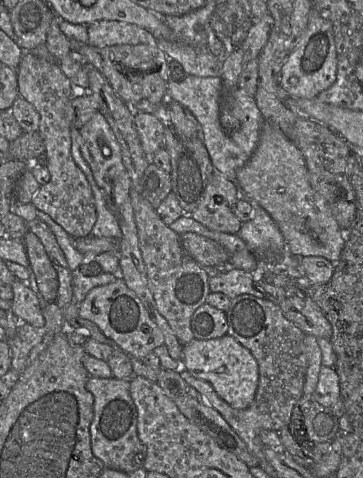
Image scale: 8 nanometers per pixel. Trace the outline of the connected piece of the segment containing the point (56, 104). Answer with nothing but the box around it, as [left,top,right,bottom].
[17,52,96,238]

